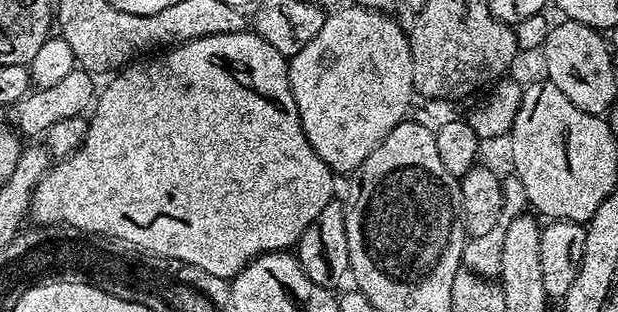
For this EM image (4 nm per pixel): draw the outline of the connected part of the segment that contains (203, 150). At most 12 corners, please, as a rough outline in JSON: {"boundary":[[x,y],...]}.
{"boundary":[[246,29],[123,67],[29,215],[230,281],[336,198]]}

